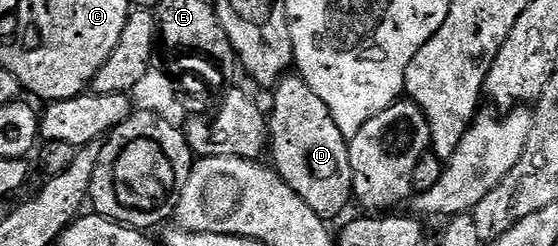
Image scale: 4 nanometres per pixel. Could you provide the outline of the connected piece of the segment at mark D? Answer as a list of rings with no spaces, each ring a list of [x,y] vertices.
[[[286,75],[273,86],[274,106],[268,109],[268,145],[274,149],[273,168],[312,211],[316,211],[323,219],[331,219],[354,197],[354,172],[350,162],[350,143],[348,138],[336,127],[336,119],[332,119],[332,111],[328,111],[328,103],[308,87],[301,75]]]

